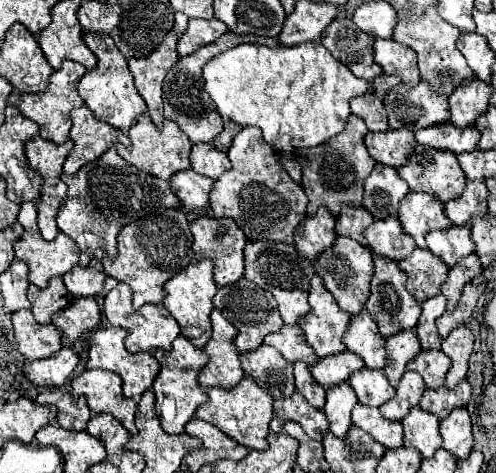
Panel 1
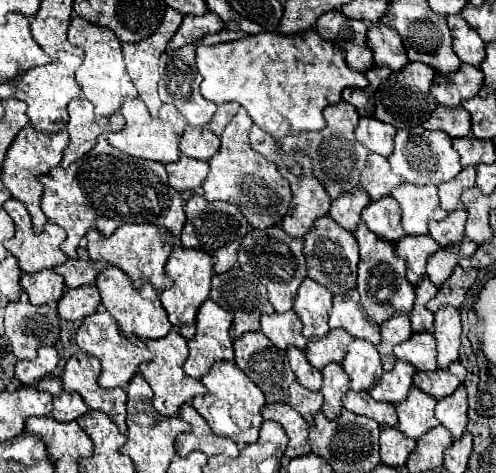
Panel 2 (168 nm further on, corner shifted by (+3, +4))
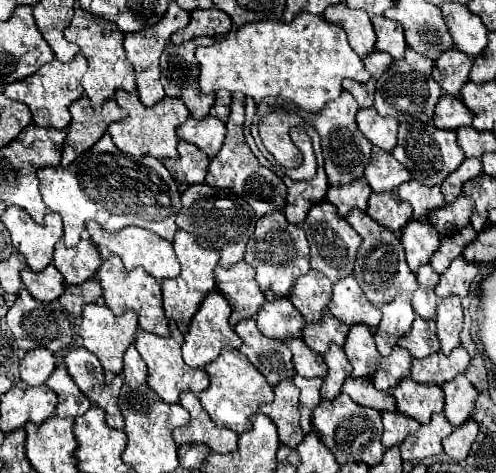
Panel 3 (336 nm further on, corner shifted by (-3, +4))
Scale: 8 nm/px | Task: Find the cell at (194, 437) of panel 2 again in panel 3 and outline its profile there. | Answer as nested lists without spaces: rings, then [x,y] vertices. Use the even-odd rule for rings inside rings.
[[[190,391],[180,395],[180,405],[190,413],[190,423],[174,429],[172,437],[178,445],[204,443],[216,453],[232,453],[238,449],[238,435],[212,423],[210,415],[202,409],[198,397]]]

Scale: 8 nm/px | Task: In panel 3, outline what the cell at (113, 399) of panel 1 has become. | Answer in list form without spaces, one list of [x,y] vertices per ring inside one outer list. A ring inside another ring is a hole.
[[[84,347],[72,349],[64,357],[68,373],[78,385],[78,389],[98,407],[106,411],[106,423],[114,429],[124,429],[124,419],[118,411],[118,393],[122,387],[122,377],[116,375],[112,383],[104,383],[104,371],[98,357]]]

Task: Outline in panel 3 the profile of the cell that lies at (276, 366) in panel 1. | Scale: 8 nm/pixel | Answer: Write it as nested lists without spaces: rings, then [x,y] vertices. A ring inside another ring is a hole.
[[[246,319],[244,323],[236,323],[234,331],[242,339],[240,351],[266,377],[270,385],[276,385],[284,379],[292,379],[296,375],[288,345],[280,339],[270,339],[262,335],[256,327],[256,319]]]

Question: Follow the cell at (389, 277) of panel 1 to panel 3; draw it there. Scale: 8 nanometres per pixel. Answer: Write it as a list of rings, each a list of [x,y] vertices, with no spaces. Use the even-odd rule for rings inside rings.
[[[352,211],[346,221],[356,229],[356,233],[362,237],[360,251],[356,255],[356,267],[354,267],[354,277],[360,283],[364,295],[370,299],[372,305],[382,307],[384,303],[392,301],[398,295],[408,295],[412,297],[414,291],[418,289],[416,275],[410,271],[406,259],[404,259],[404,249],[400,239],[396,237],[394,231],[388,231],[386,227],[380,227],[372,217],[368,217],[364,211]]]

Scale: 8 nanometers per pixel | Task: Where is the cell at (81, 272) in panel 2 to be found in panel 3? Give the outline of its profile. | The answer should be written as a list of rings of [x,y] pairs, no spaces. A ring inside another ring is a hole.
[[[82,239],[72,249],[66,247],[62,241],[56,245],[54,265],[62,273],[66,285],[84,283],[86,279],[94,277],[94,273],[100,267],[100,263],[102,263],[100,251],[90,239]]]

